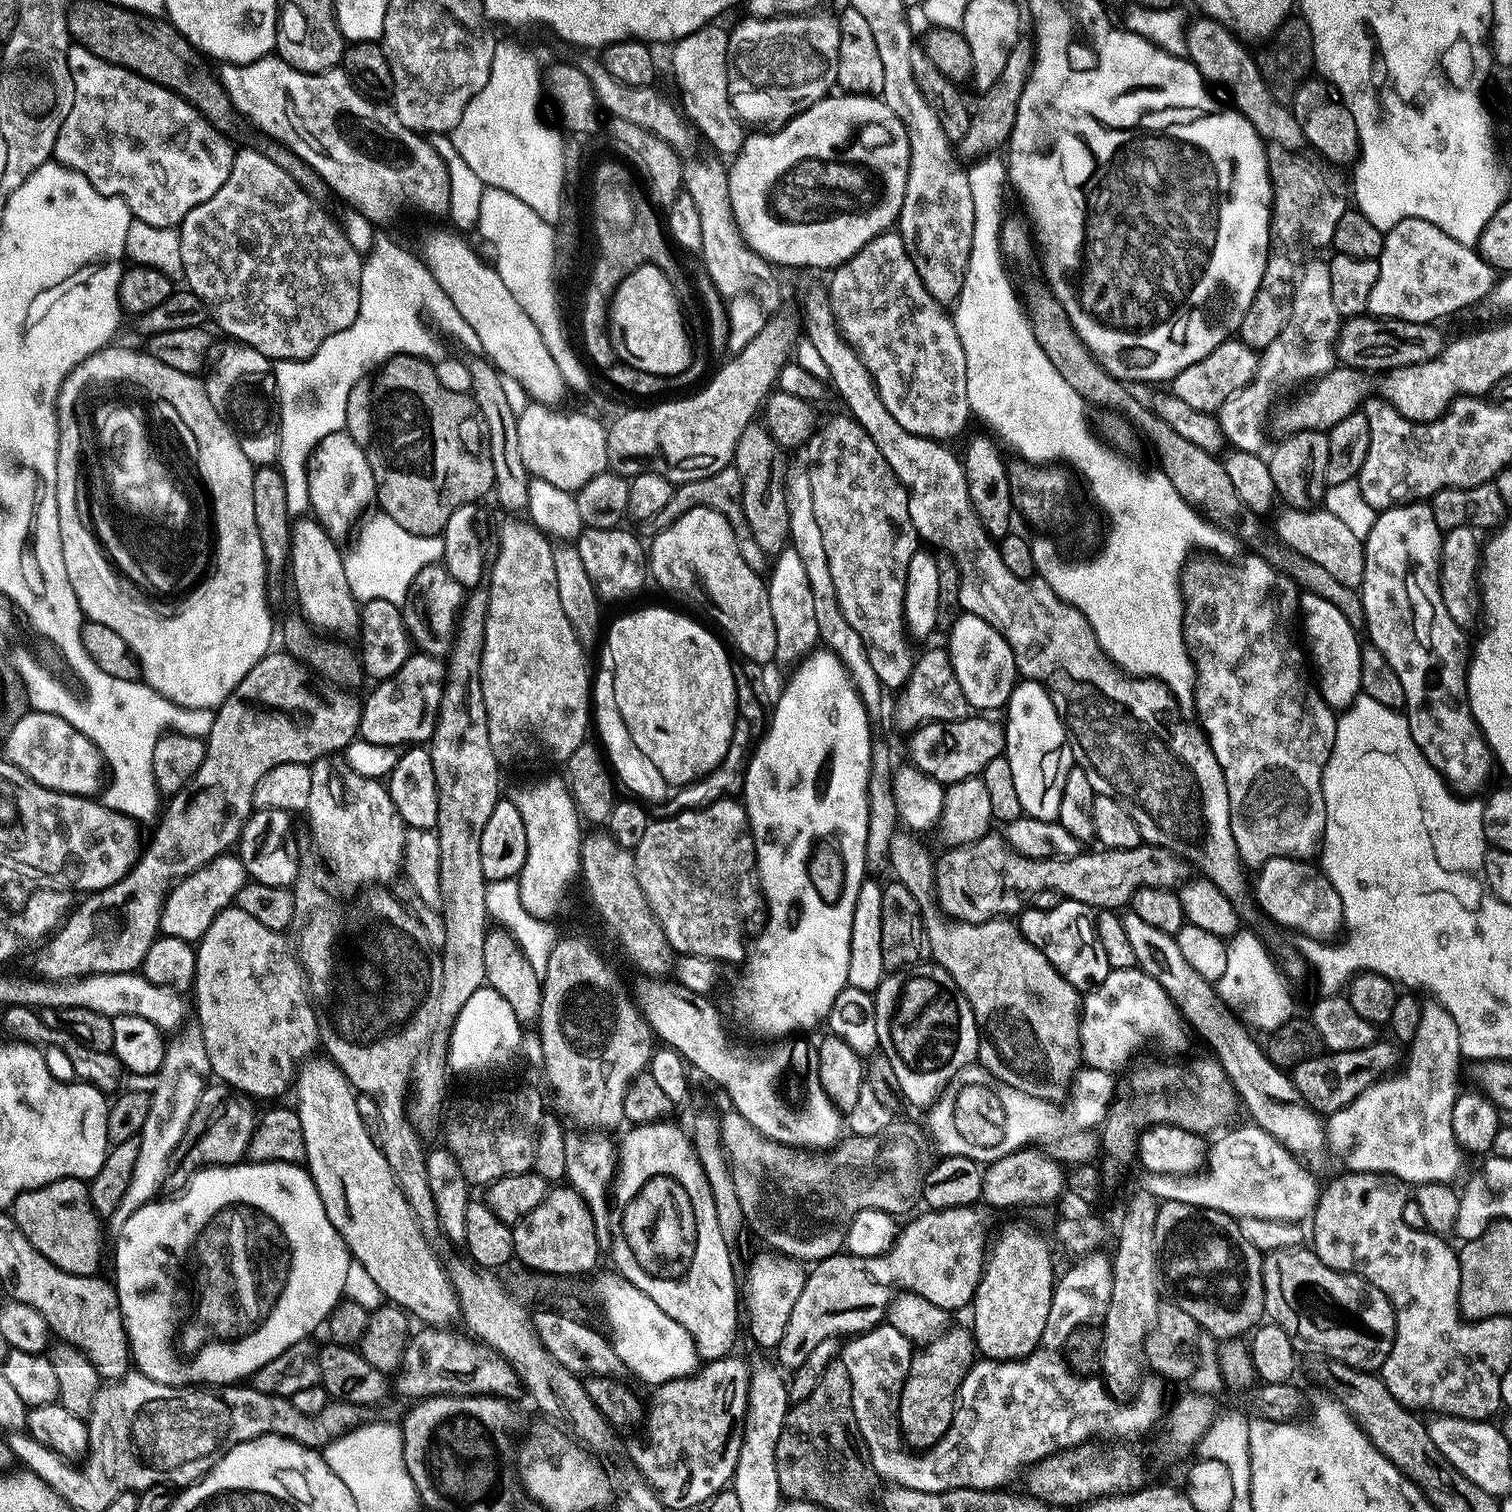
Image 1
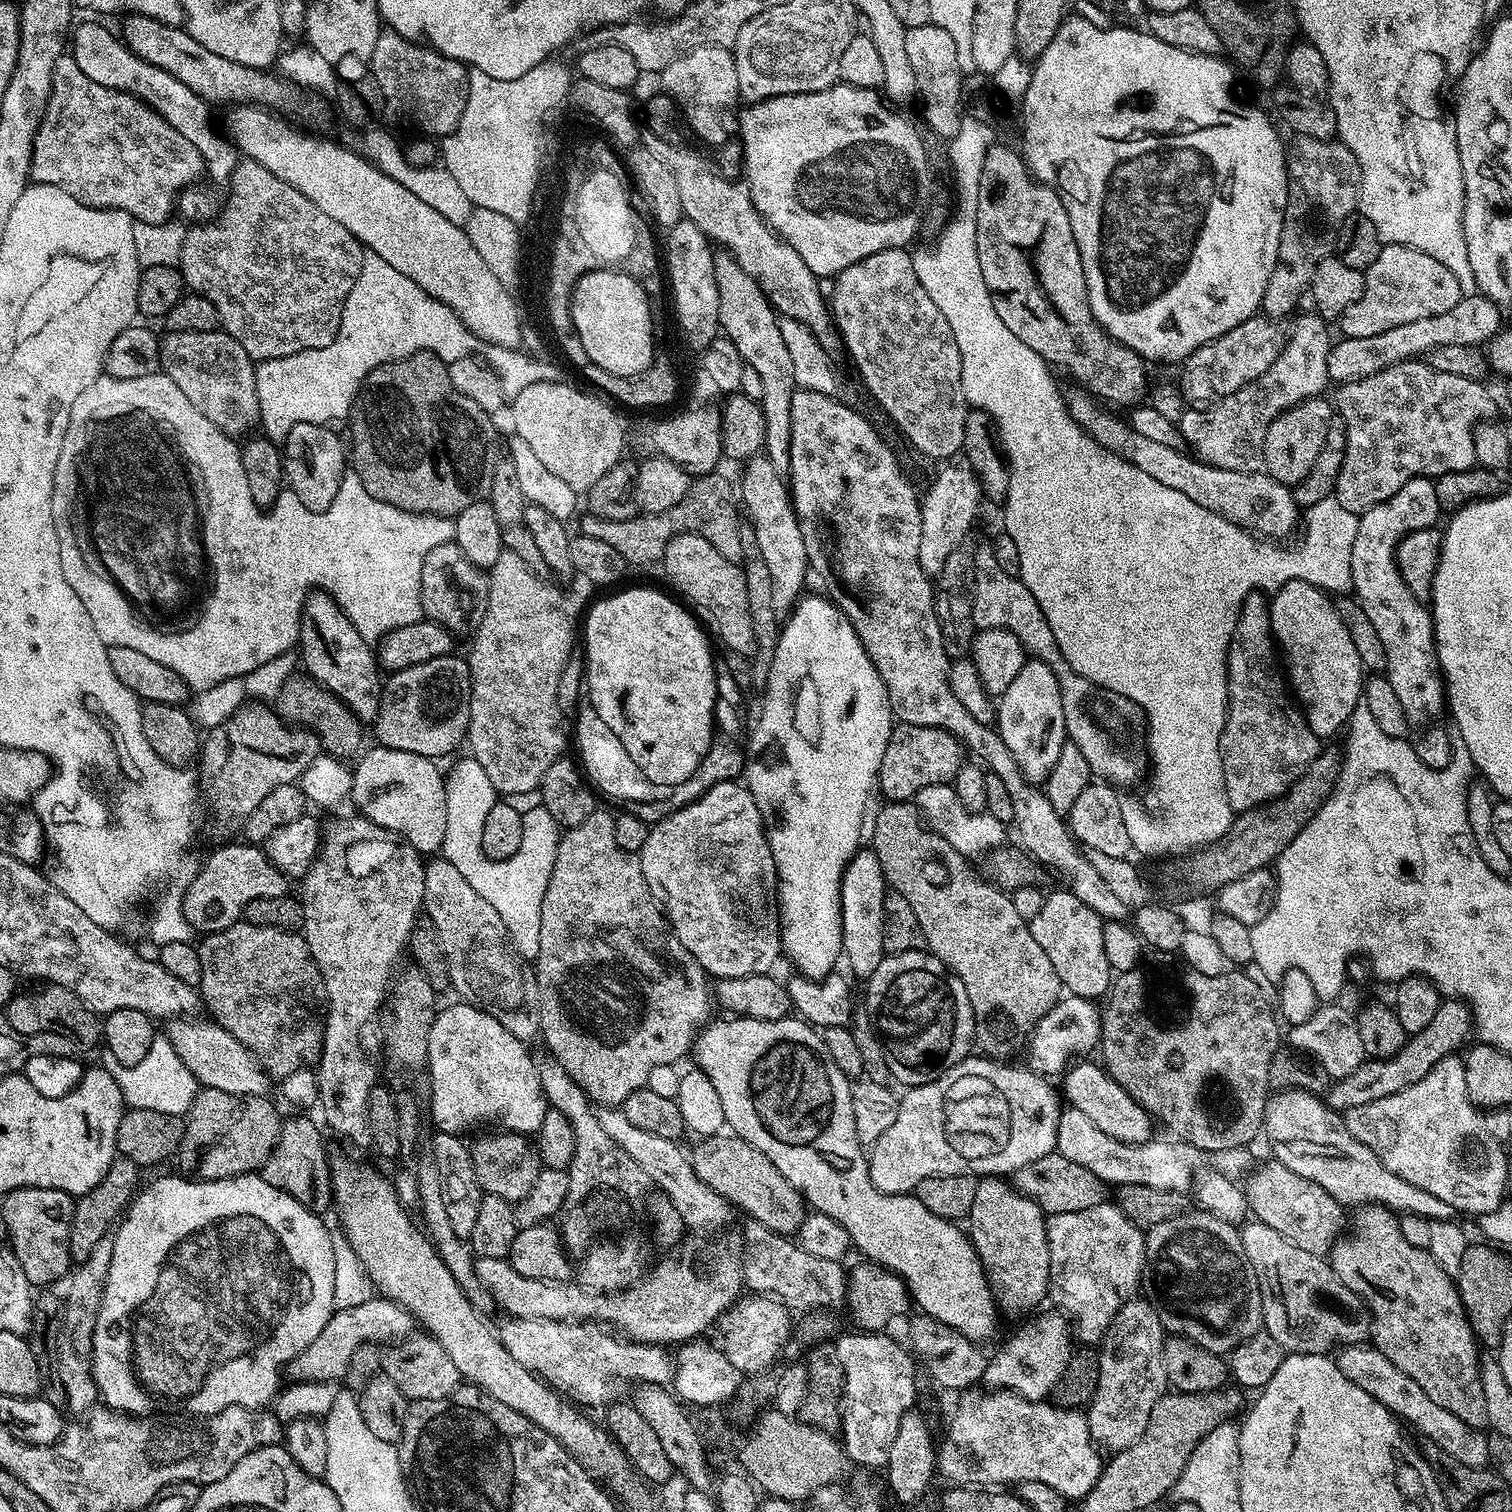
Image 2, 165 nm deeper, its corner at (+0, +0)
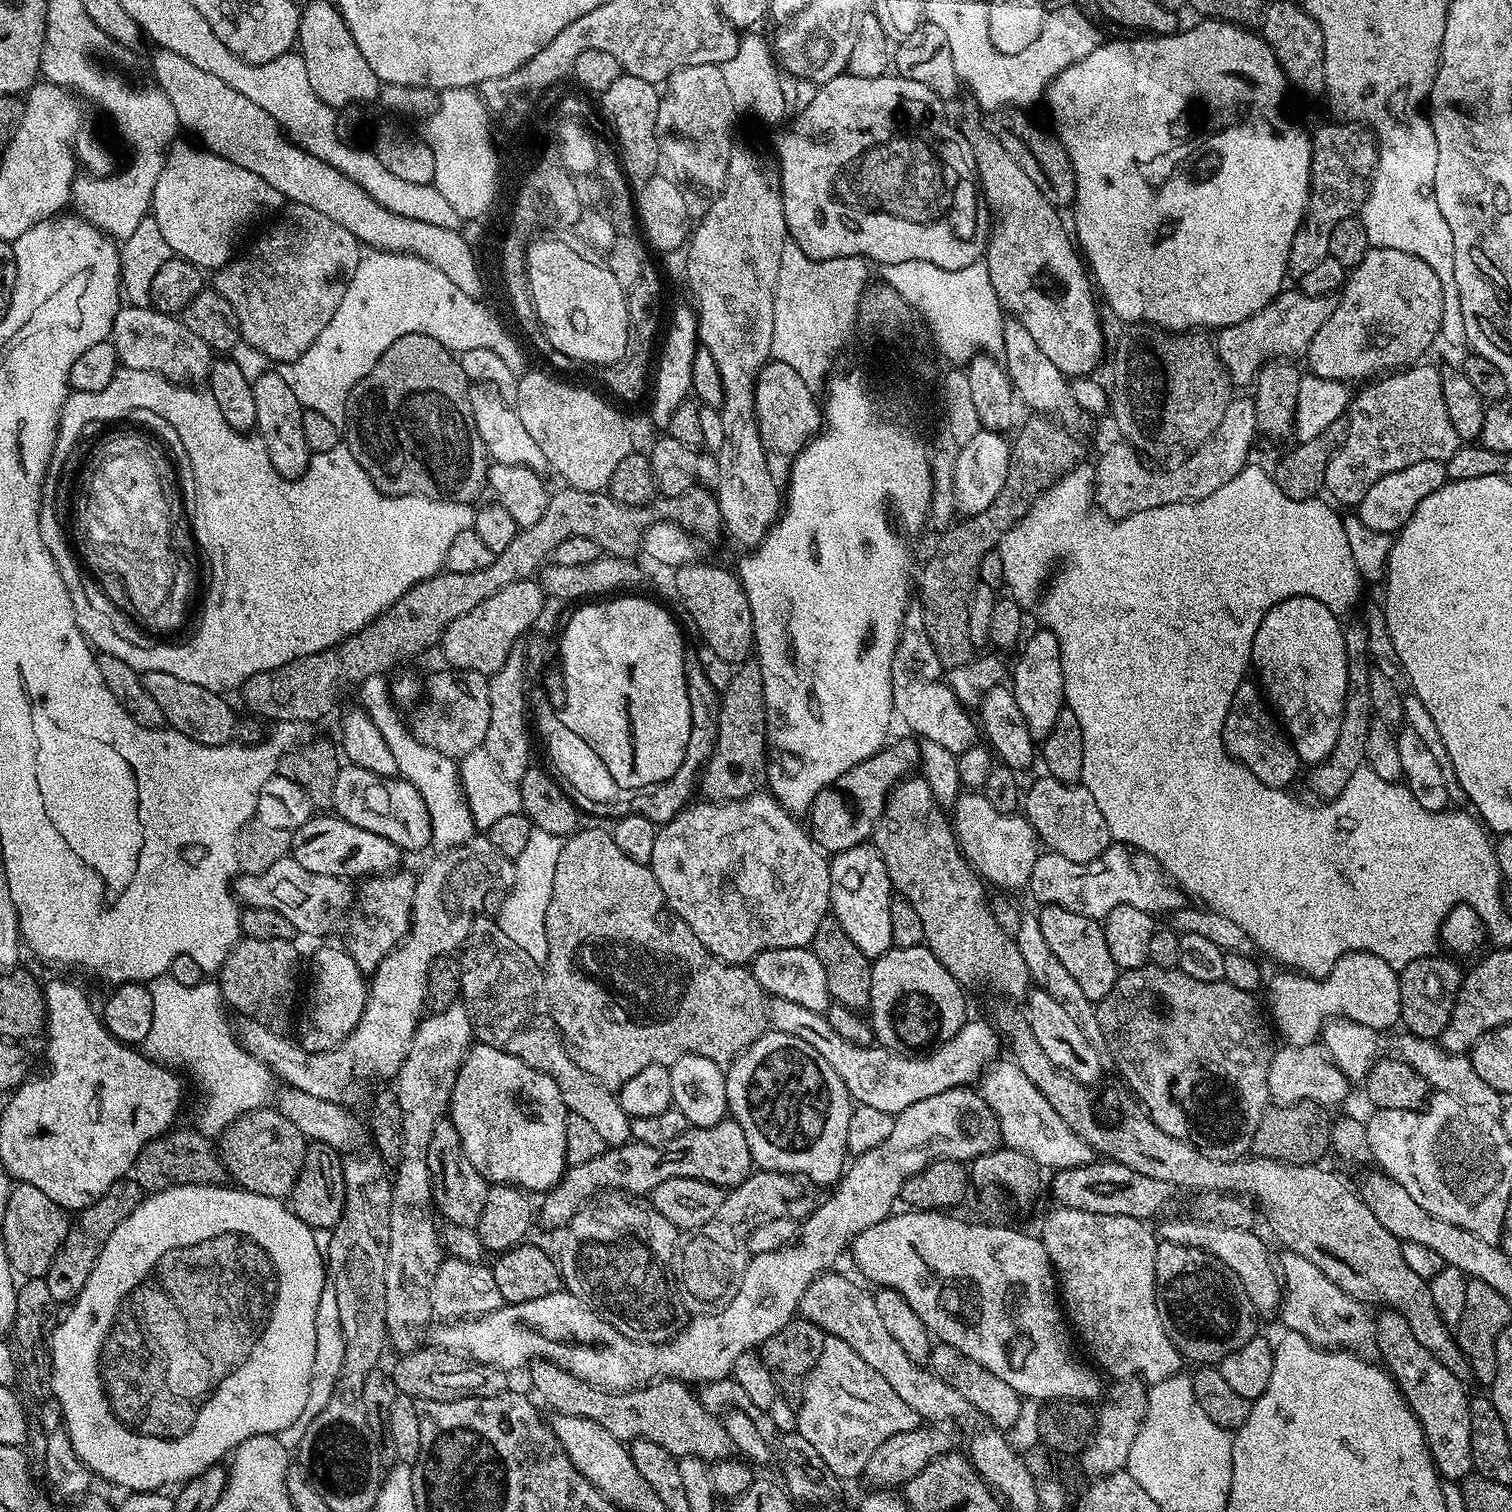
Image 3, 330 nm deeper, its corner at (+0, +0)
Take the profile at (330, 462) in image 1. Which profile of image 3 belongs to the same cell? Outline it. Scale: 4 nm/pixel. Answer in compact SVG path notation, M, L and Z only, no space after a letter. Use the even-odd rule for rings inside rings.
M269 370L262 374L262 378L252 381L252 389L258 438L266 446L266 454L277 474L287 480L297 480L308 469L308 461L314 455L313 449L308 449L308 432L304 429L305 409L300 407L298 398L294 398L294 390L286 386L279 371Z

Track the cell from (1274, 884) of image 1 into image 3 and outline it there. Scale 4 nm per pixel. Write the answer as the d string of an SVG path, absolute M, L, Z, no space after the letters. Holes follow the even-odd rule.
M1109 844L1103 855L1090 861L1088 870L1096 874L1106 874L1110 878L1110 906L1125 904L1153 914L1170 914L1175 908L1185 907L1185 893L1181 892L1179 884L1170 879L1164 867L1150 854L1137 852L1126 844Z

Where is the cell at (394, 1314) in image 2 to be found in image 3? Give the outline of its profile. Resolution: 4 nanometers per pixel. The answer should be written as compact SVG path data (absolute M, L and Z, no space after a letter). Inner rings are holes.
M968 1086L951 1088L942 1094L934 1094L934 1098L922 1098L922 1102L914 1102L914 1106L895 1113L895 1117L894 1130L888 1135L886 1142L874 1146L874 1150L866 1150L866 1154L855 1157L847 1165L839 1184L829 1191L832 1193L829 1194L828 1200L821 1199L817 1203L813 1212L799 1225L798 1235L791 1244L787 1244L785 1248L770 1250L770 1254L752 1256L746 1266L742 1286L738 1286L738 1294L734 1294L730 1303L716 1312L704 1314L698 1322L685 1324L680 1332L666 1343L647 1344L626 1338L626 1334L618 1334L618 1330L610 1326L606 1318L599 1316L592 1308L587 1308L581 1300L574 1298L574 1294L561 1290L546 1294L546 1298L534 1298L534 1302L505 1304L503 1308L467 1320L437 1323L435 1347L466 1356L479 1364L489 1364L505 1370L520 1368L523 1364L528 1366L537 1360L550 1360L559 1368L590 1382L595 1388L610 1392L630 1392L661 1378L683 1380L692 1386L729 1379L738 1358L759 1349L771 1336L778 1334L782 1326L792 1321L810 1282L829 1271L835 1265L832 1263L843 1252L845 1255L852 1239L862 1234L862 1230L893 1215L906 1178L910 1178L926 1165L933 1164L935 1160L970 1162L976 1156L992 1152L1001 1143L1000 1123L996 1121L992 1107L986 1103L979 1091Z

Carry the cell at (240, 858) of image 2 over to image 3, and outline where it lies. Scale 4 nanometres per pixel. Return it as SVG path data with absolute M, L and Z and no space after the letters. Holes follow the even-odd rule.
M287 856L261 874L241 873L233 881L233 895L245 907L278 911L289 919L299 935L324 936L334 931L339 922L341 925L353 903L354 892L352 896L348 884L349 881L344 878L311 873L296 859Z

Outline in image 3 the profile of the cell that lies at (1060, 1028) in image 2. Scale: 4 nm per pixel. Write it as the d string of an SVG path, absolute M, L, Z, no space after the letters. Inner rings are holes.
M774 996L769 999L768 1019L775 1031L794 1034L794 1038L802 1038L802 1042L814 1046L814 1050L830 1062L834 1074L842 1078L856 1104L875 1106L893 1114L914 1106L914 1102L922 1102L922 1098L934 1098L934 1094L951 1088L971 1085L971 1080L975 1081L999 1057L996 1055L1000 1048L1002 1052L1002 1037L987 1019L965 1020L954 1038L941 1040L923 1054L891 1052L879 1046L854 1046L854 1042L846 1042L846 1038L831 1028L825 1013L806 1010L806 1006L798 1006L798 1002L790 1002L787 998Z

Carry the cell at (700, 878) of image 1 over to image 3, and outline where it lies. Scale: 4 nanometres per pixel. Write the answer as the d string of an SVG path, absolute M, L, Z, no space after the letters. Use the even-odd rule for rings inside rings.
M763 791L755 792L741 800L725 800L723 802L699 802L684 808L668 824L657 831L654 838L654 854L650 865L654 878L658 878L658 886L662 886L662 894L669 909L681 904L679 919L690 931L693 931L698 942L710 950L725 964L751 965L752 959L759 952L771 948L807 948L814 938L814 930L824 921L830 912L830 863L829 857L814 843L811 835L806 831L805 825L799 824L797 817L776 801L775 796L765 794Z

